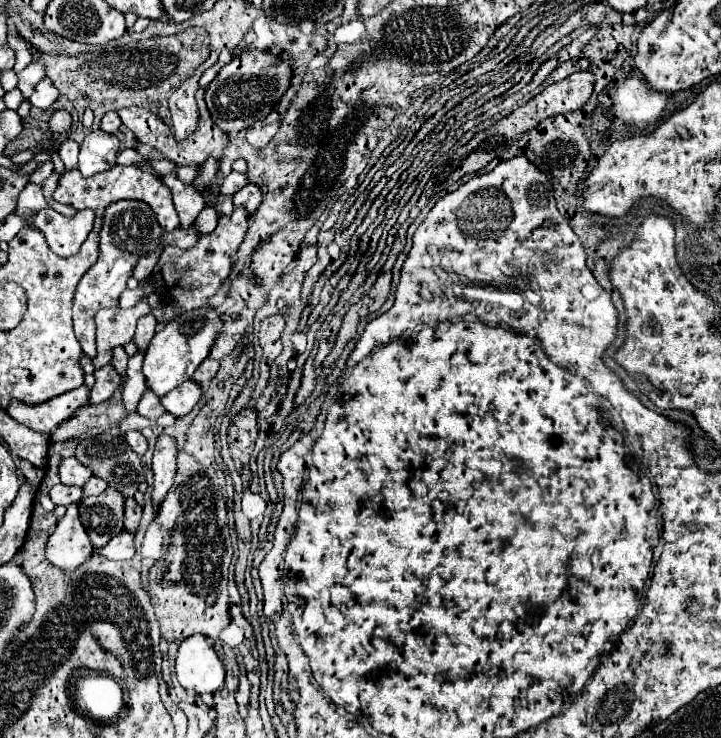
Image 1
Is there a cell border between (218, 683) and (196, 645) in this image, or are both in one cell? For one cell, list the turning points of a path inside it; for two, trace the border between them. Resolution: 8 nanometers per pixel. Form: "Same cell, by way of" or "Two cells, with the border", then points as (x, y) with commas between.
Same cell, by way of (201, 664)

